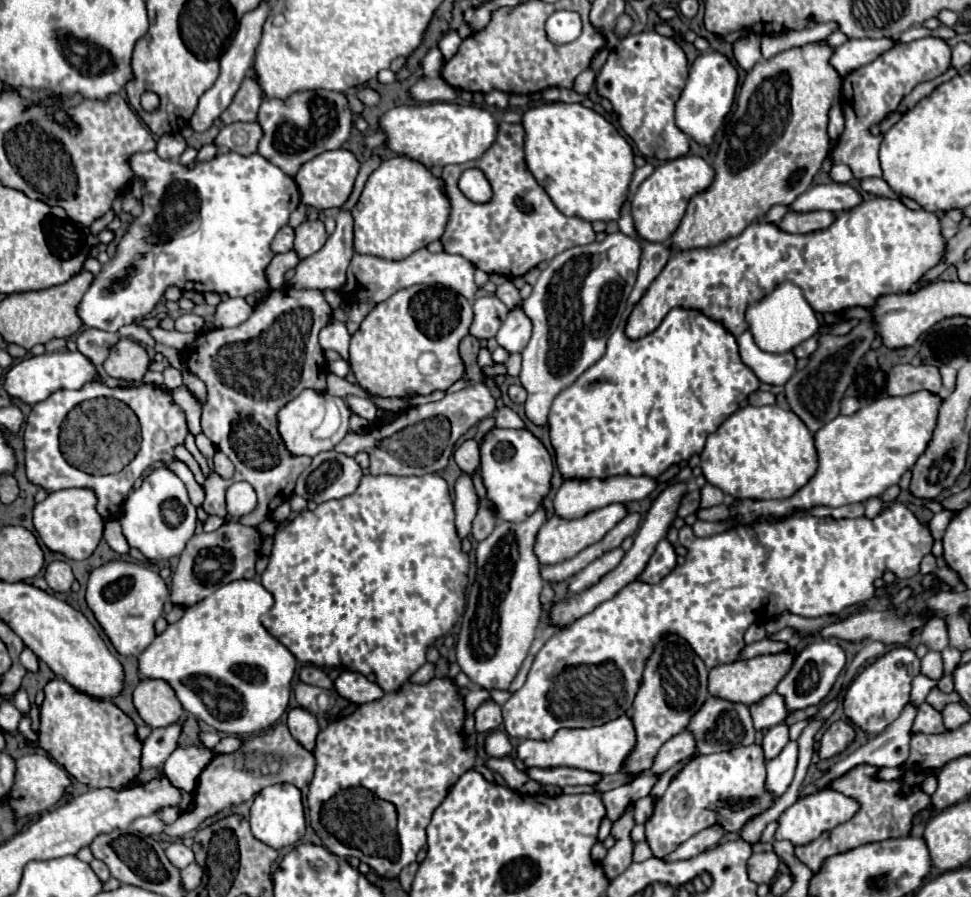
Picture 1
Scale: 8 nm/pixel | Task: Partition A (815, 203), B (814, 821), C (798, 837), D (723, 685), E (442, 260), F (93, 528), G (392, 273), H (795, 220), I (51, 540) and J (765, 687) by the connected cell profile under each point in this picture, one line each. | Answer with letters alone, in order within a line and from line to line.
A
B C
D J
E G
F I
H

